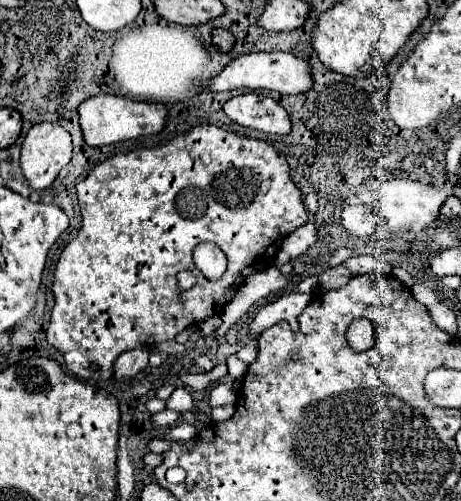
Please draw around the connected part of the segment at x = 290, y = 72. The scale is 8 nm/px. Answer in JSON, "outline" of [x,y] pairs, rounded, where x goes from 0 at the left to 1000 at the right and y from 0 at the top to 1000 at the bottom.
{"outline":[[[540,106],[540,110],[518,110],[505,118],[466,158],[453,166],[453,182],[497,182],[497,178],[584,178],[601,182],[610,190],[649,190],[666,186],[679,174],[679,150],[675,150],[675,130],[640,114],[631,106]]]}

